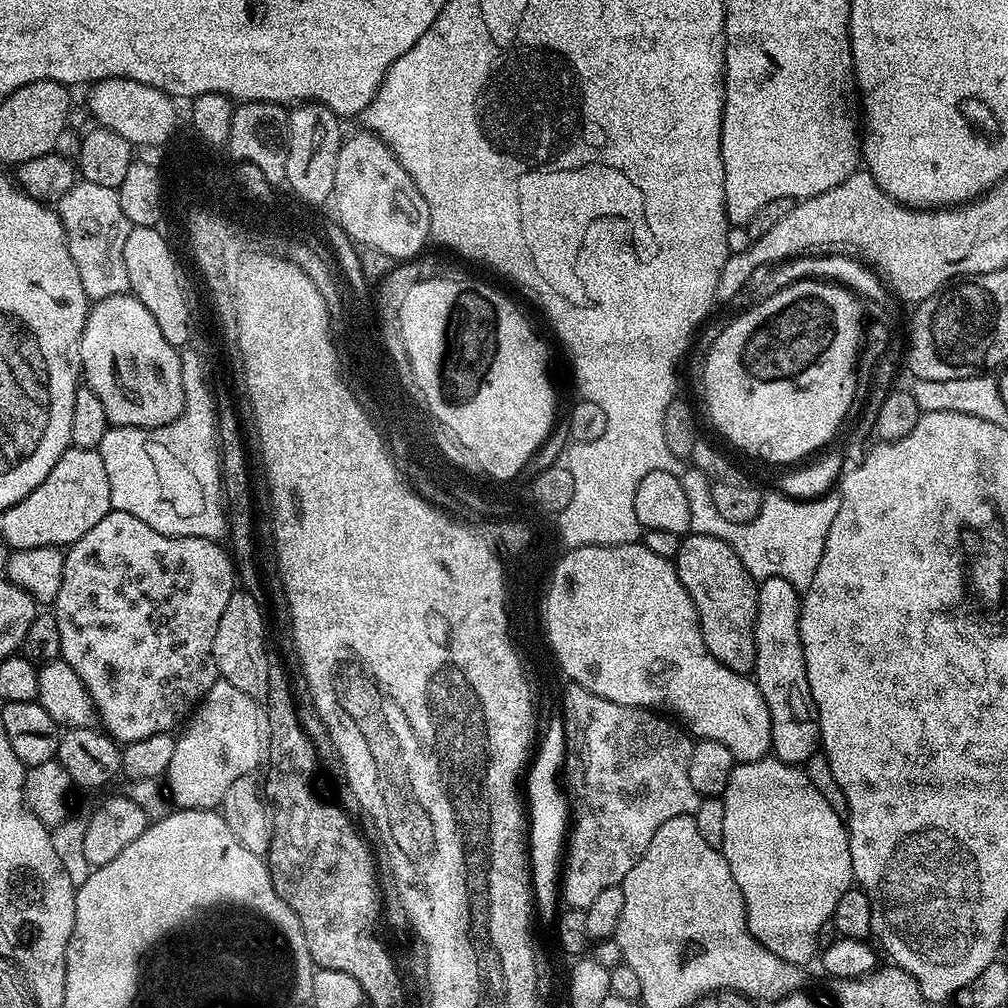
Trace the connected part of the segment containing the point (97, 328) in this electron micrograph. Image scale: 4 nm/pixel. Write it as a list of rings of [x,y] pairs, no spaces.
[[[128,292],[104,297],[89,307],[80,339],[83,383],[102,401],[109,425],[118,428],[161,428],[174,422],[184,409],[184,369],[181,353],[162,338],[150,310]]]

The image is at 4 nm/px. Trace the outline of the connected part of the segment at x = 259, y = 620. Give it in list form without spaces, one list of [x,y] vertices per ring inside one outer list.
[[[247,590],[232,593],[230,602],[226,602],[226,610],[222,610],[222,618],[218,618],[212,653],[219,679],[230,682],[230,686],[260,702],[268,695],[268,660],[264,656],[264,616],[256,599]]]

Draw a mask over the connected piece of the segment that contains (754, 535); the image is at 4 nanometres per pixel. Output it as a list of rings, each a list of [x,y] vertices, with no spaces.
[[[687,467],[680,481],[682,490],[686,492],[686,502],[690,502],[691,531],[697,536],[709,536],[726,542],[738,554],[738,558],[742,558],[742,564],[757,582],[786,578],[786,582],[797,590],[807,590],[810,582],[814,582],[818,562],[822,562],[826,534],[830,534],[834,514],[838,514],[839,491],[833,490],[814,500],[795,500],[793,496],[785,496],[776,490],[773,496],[765,495],[761,499],[760,509],[753,520],[739,524],[722,518],[714,507],[710,481],[702,470]]]

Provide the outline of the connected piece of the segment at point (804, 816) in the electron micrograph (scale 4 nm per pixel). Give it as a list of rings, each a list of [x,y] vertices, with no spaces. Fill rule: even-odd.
[[[765,758],[749,764],[737,763],[730,774],[722,799],[726,806],[726,819],[724,819],[722,833],[724,839],[722,851],[726,862],[730,866],[730,874],[734,874],[734,882],[738,882],[738,890],[742,890],[744,909],[748,915],[748,929],[752,931],[758,943],[766,946],[774,954],[778,954],[778,958],[782,958],[791,964],[807,965],[807,960],[812,955],[812,959],[817,955],[819,932],[831,921],[834,910],[838,906],[838,898],[842,898],[842,894],[846,894],[854,884],[852,863],[850,862],[850,842],[848,841],[845,817],[834,812],[833,807],[819,793],[815,782],[810,780],[803,767],[787,764],[775,758]]]

